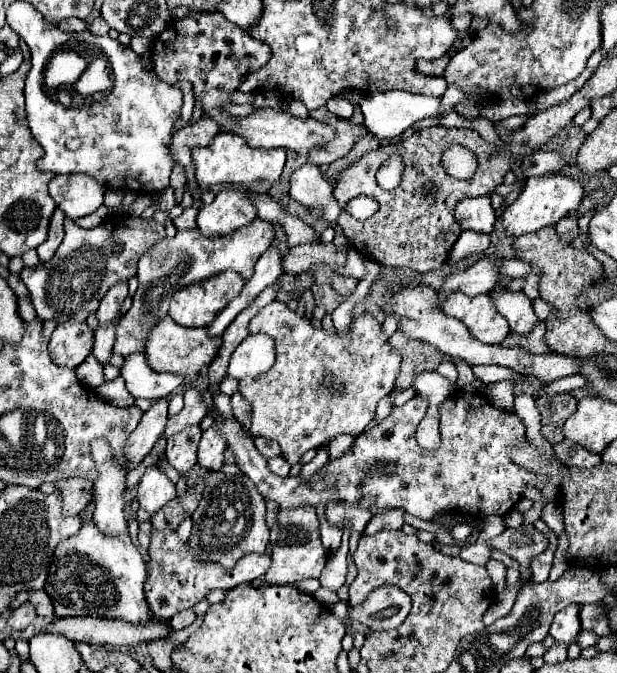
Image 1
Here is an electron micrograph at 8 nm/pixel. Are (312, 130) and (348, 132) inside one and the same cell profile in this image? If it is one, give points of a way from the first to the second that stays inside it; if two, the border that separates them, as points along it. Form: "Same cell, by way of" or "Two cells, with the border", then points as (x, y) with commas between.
Two cells, with the border (307, 156), (313, 148), (326, 146), (326, 143), (331, 141), (331, 138), (334, 136), (332, 127), (310, 116)

